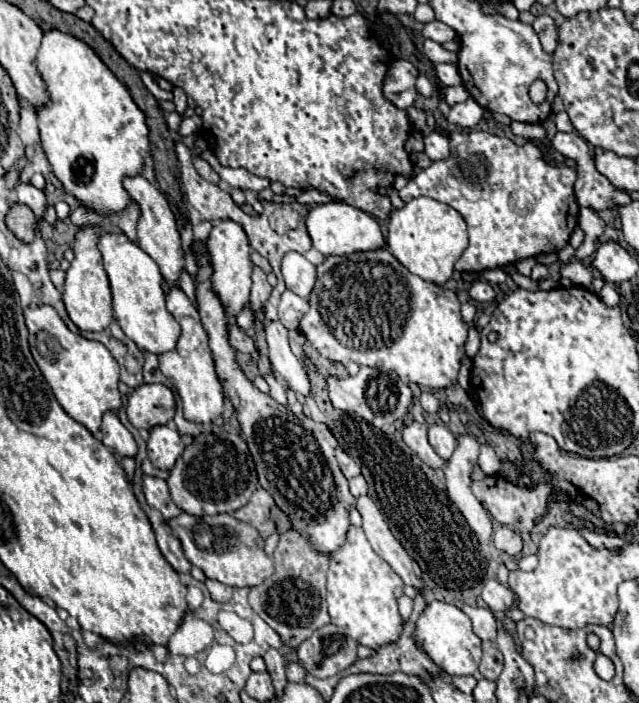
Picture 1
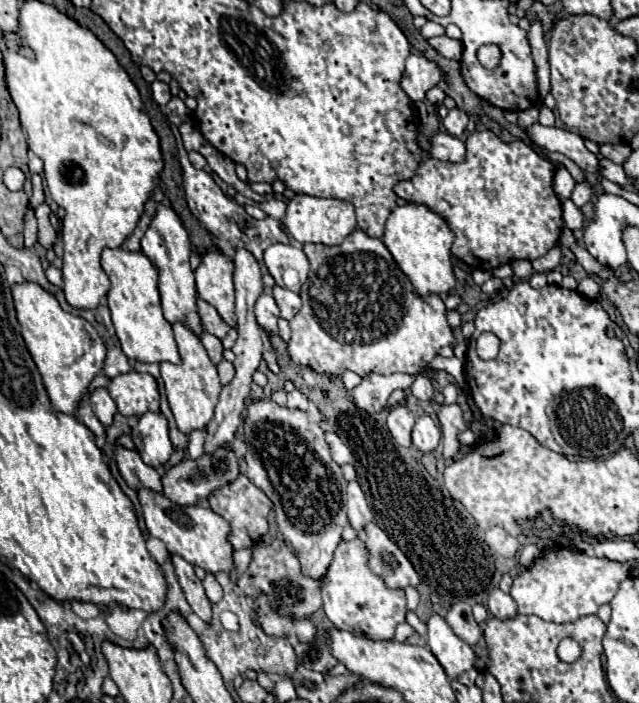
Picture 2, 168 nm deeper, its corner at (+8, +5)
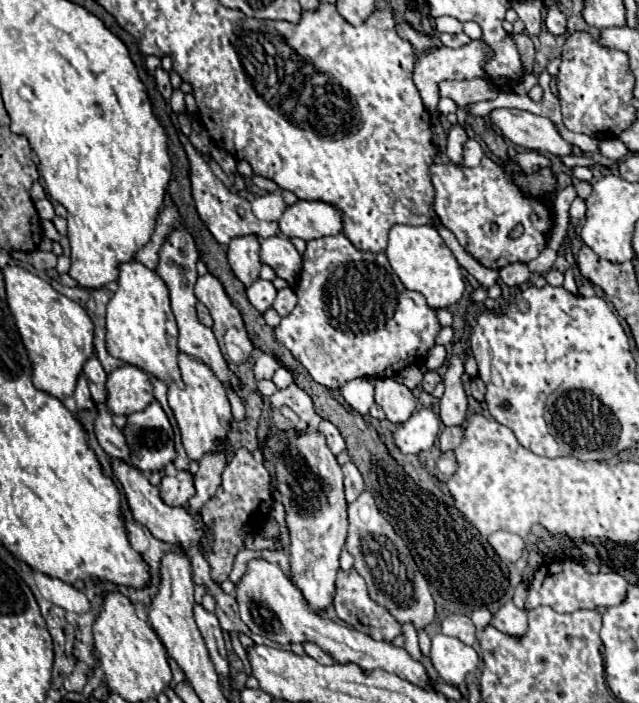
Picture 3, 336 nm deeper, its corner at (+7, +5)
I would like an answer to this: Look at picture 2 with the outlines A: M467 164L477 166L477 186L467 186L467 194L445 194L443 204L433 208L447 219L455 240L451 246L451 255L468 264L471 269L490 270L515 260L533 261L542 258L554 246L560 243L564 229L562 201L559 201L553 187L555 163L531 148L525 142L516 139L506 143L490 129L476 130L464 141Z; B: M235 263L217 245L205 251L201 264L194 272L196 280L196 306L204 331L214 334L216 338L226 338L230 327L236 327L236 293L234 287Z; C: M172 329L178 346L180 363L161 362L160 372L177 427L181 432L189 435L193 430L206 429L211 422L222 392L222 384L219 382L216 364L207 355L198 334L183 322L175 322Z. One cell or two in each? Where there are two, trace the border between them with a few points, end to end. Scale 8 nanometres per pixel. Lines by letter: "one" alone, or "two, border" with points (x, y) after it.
A: one
B: two, border (196, 293), (207, 301), (230, 326)
C: one

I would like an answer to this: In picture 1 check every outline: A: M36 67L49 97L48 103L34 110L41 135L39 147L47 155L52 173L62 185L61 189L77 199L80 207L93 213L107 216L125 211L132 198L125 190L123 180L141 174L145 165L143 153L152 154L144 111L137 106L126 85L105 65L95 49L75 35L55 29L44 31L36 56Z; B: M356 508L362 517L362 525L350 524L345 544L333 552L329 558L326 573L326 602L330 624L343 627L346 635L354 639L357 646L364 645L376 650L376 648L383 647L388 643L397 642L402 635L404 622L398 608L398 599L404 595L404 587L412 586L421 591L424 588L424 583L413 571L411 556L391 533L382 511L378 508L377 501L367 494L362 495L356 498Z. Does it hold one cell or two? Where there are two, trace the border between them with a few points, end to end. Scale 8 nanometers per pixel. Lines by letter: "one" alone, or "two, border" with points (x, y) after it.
A: one
B: two, border (360, 526), (370, 546), (388, 564), (405, 586)

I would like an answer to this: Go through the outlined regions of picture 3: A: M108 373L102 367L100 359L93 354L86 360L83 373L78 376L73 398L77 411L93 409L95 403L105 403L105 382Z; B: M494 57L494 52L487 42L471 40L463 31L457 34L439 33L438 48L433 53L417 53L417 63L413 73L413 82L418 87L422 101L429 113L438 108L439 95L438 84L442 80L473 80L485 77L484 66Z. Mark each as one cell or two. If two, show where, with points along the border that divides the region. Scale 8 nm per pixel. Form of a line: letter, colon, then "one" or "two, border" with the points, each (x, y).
A: two, border (83, 373), (90, 399), (94, 403)
B: two, border (472, 41), (458, 48), (438, 44)

